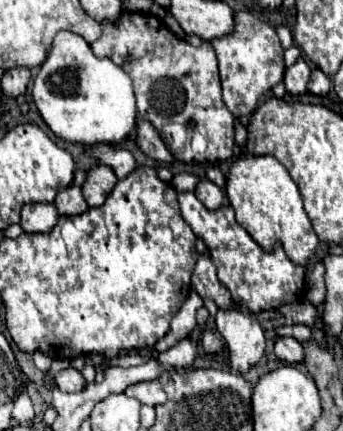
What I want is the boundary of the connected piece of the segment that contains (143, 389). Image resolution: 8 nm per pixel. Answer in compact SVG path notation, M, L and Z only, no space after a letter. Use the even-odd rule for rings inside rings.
M144 381L144 383L130 385L124 393L130 395L130 397L136 397L144 405L160 405L160 403L166 403L166 393L160 387L160 381Z

